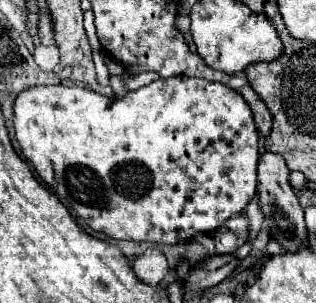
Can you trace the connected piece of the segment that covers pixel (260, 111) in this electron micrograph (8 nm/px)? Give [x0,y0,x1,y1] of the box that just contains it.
[238,83,272,135]

